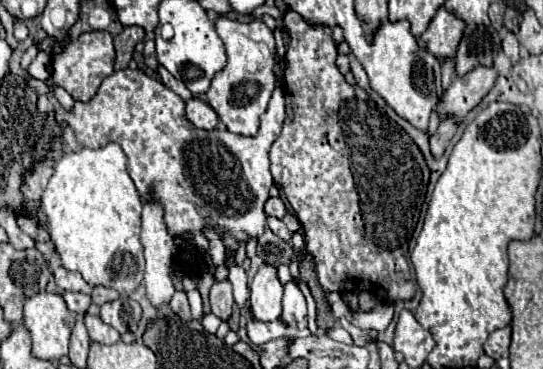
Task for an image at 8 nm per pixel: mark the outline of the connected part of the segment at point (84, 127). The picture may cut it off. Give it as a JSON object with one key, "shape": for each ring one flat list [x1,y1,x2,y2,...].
{"shape":[[122,69,114,71,108,75,102,85,98,87,96,95,82,103,76,101,70,111,66,111,56,97,50,91,46,82,35,79,30,75,26,76,28,86,38,94,46,94,52,105,54,105,54,115,56,121,62,123,66,121,78,143,82,147,98,149,100,143,110,143,116,141,124,149,128,157,128,173,142,197,142,201,158,201,164,211,164,223,168,227,168,233,172,237,184,237,190,235,194,239,194,245,198,247,200,253,208,251,208,239,204,237,202,229,214,229,220,237,232,235,234,239,248,243,250,239,258,239,264,229,266,229,266,213,264,213,264,203,268,201,268,191,274,185,274,179,270,175,270,147,280,135,282,121,284,121,284,91,280,87,274,89,272,99,268,103,266,113,260,117,260,129,254,137,242,137,236,133,230,133,228,129,214,129,214,131,204,131,198,127,192,127,192,123,186,119,184,113,184,99,178,97,172,89,164,87,158,79,148,77,144,71,136,69]]}

